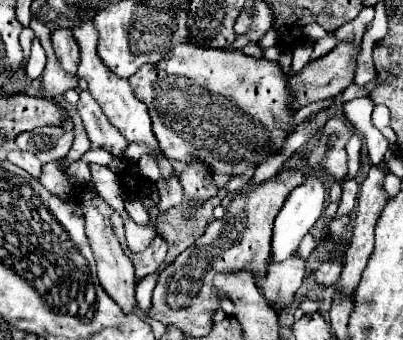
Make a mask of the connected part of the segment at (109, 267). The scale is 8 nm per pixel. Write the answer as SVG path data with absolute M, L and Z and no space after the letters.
M89 184L89 190L79 198L79 204L83 208L83 218L85 218L85 232L89 236L89 242L91 242L91 248L93 248L93 254L95 254L95 260L97 260L97 276L99 276L99 282L101 286L105 288L105 292L121 306L121 310L125 314L135 314L135 308L137 308L137 300L135 300L135 286L137 286L137 280L135 280L135 268L133 268L133 262L125 256L119 240L115 238L113 230L111 230L111 224L107 218L103 218L93 206L91 206L91 196L95 194L93 190L93 184Z

